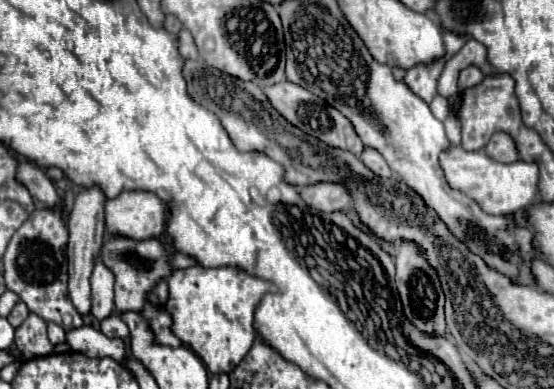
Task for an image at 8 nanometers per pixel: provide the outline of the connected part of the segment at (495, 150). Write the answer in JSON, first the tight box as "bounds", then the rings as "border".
{"bounds":[486,132,518,162],"border":[[[496,132],[490,138],[490,142],[486,144],[486,154],[488,156],[494,156],[494,160],[498,160],[498,162],[514,162],[514,160],[518,160],[516,144],[504,132]]]}

